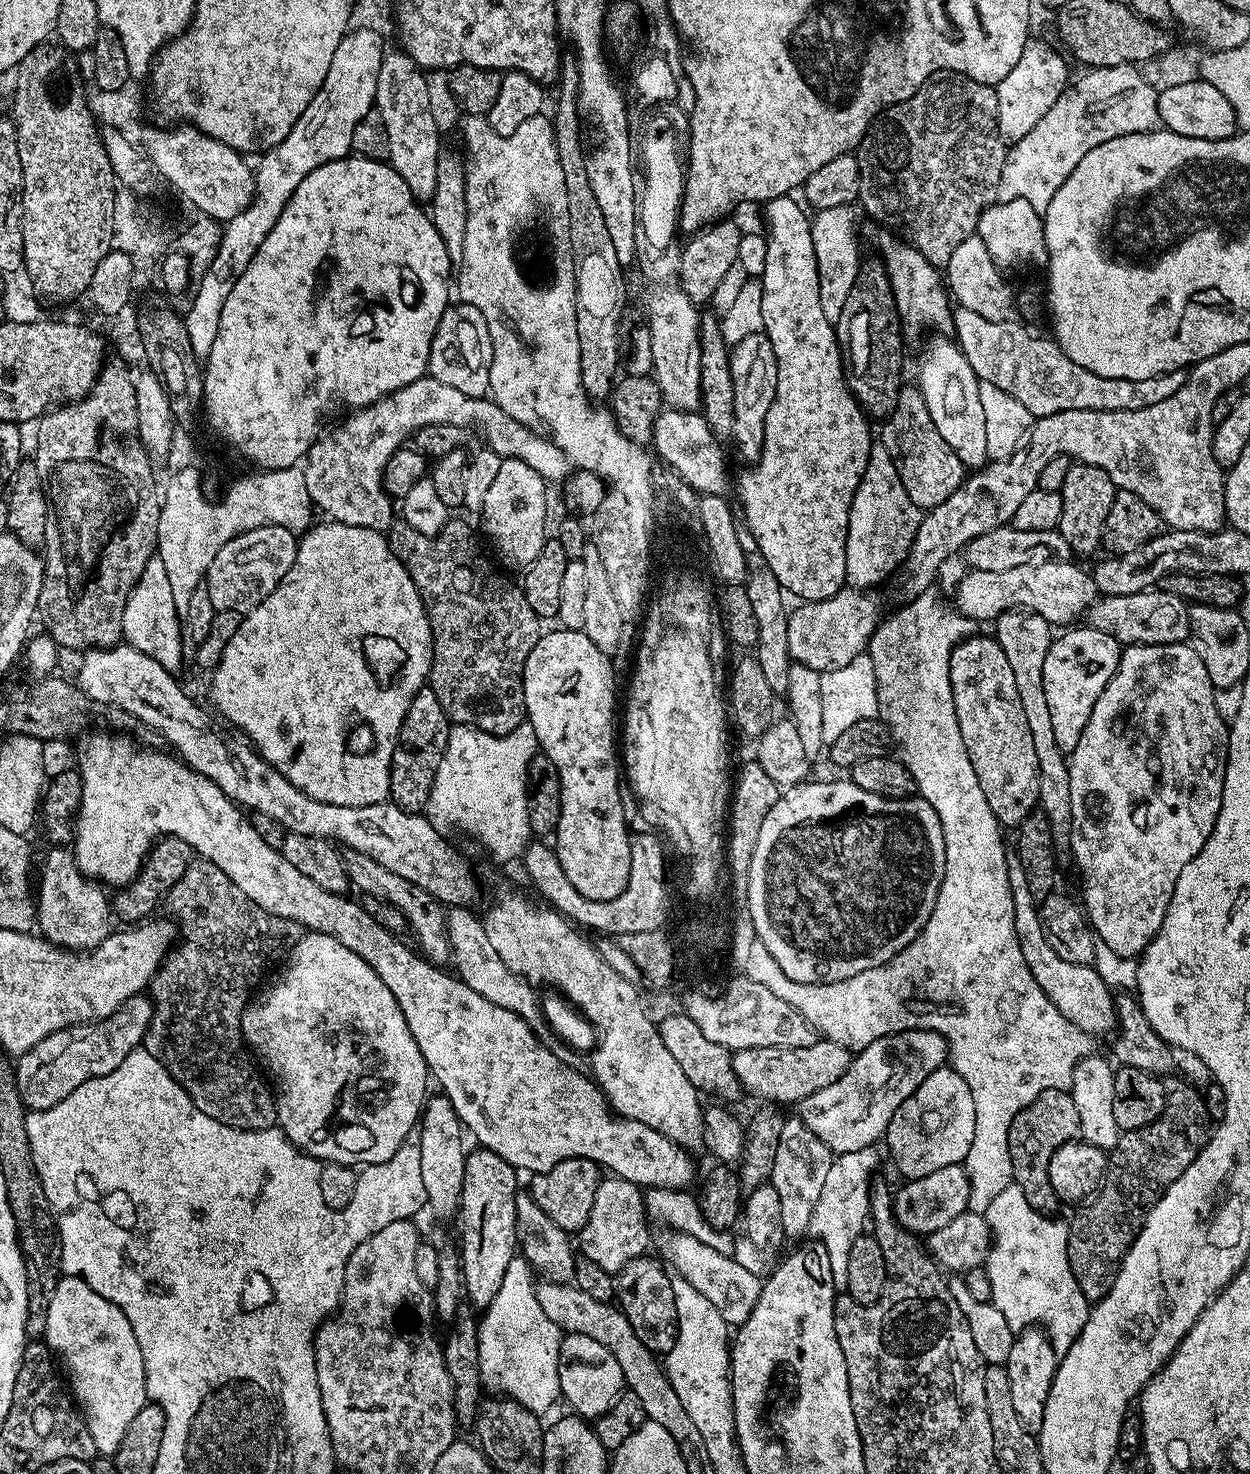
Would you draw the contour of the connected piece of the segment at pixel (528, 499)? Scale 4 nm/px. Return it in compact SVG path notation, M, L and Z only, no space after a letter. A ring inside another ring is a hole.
M507 458L502 460L490 490L486 490L482 517L484 528L504 563L518 568L528 567L542 550L547 540L543 533L543 522L548 488L549 485L538 474L538 470L530 470L526 462Z

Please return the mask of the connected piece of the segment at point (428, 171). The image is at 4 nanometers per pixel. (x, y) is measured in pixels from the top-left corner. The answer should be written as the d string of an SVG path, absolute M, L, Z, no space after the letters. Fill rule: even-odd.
M385 51L382 70L378 70L374 108L380 112L389 135L390 152L387 163L400 175L402 182L410 186L417 201L428 202L435 194L438 158L442 151L440 128L436 125L436 112L432 109L432 92L424 77L427 75L407 52L395 51Z

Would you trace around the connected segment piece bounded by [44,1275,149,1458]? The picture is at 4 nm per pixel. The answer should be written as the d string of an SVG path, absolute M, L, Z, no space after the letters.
M61 1275L58 1286L54 1290L54 1298L50 1298L44 1340L58 1357L59 1363L61 1365L64 1363L68 1367L69 1381L67 1380L67 1383L70 1385L71 1395L79 1411L83 1413L87 1408L98 1408L96 1412L100 1412L102 1416L104 1412L102 1408L106 1408L106 1418L96 1418L96 1422L100 1422L102 1426L98 1428L96 1424L94 1434L90 1434L90 1438L94 1438L94 1446L101 1457L115 1456L118 1442L122 1442L122 1434L126 1434L126 1426L130 1426L134 1414L138 1414L138 1410L142 1410L142 1406L149 1403L142 1346L138 1346L138 1338L134 1338L134 1330L126 1314L122 1314L122 1310L118 1310L114 1302L102 1298L102 1294L98 1294L98 1290L91 1288L82 1278Z

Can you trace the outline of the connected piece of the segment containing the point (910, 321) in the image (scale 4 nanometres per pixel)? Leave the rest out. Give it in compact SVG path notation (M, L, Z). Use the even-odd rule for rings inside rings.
M876 230L872 236L872 244L877 248L878 258L883 262L886 274L890 278L890 286L894 290L894 302L900 315L901 325L909 333L919 328L937 328L940 334L947 333L952 326L953 305L946 287L945 277L941 269L935 268L912 244L901 240L899 236L888 230Z

